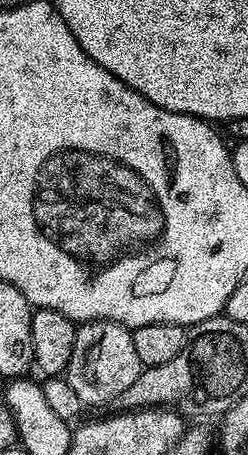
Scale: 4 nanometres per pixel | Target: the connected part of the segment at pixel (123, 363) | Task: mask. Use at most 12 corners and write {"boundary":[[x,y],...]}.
{"boundary":[[114,321],[77,325],[63,374],[82,406],[113,405],[143,366]]}

